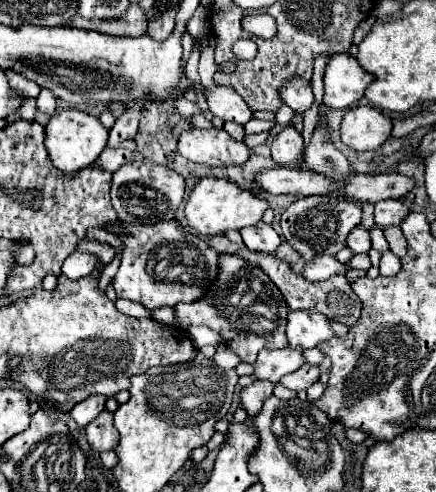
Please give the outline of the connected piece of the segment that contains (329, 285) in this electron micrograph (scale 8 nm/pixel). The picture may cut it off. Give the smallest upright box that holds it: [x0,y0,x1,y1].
[258,255,362,327]

